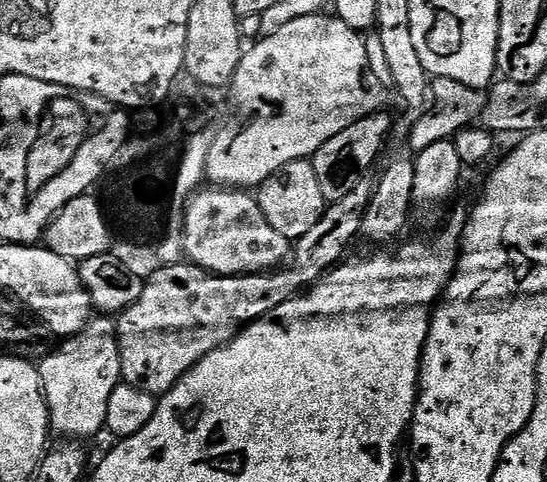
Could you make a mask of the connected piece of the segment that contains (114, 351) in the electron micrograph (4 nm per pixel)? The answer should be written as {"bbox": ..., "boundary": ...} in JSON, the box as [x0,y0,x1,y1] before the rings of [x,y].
{"bbox":[38,315,121,439],"boundary":[[[99,315],[87,322],[76,337],[66,338],[63,345],[46,354],[38,362],[39,378],[43,384],[43,395],[47,399],[47,412],[51,419],[51,429],[59,432],[63,439],[79,439],[75,437],[91,437],[94,433],[103,433],[107,424],[107,408],[109,395],[119,384],[121,371],[121,355],[119,354],[119,334],[117,325],[110,316]]]}

